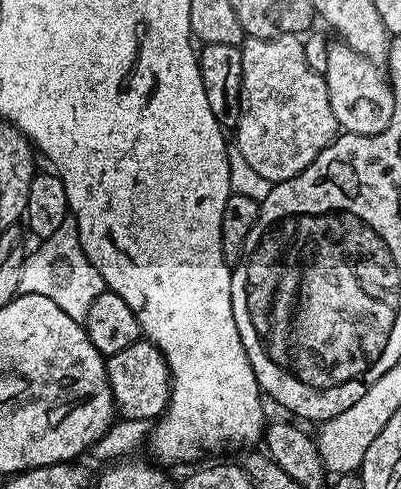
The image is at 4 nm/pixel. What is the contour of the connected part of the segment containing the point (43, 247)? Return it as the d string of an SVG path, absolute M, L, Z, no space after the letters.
M67 218L51 236L37 245L34 253L27 255L20 270L21 294L44 294L44 298L52 298L68 318L79 322L85 321L88 306L96 302L96 298L104 291L104 285L96 266L88 262L84 250L80 246L78 227L73 218Z

